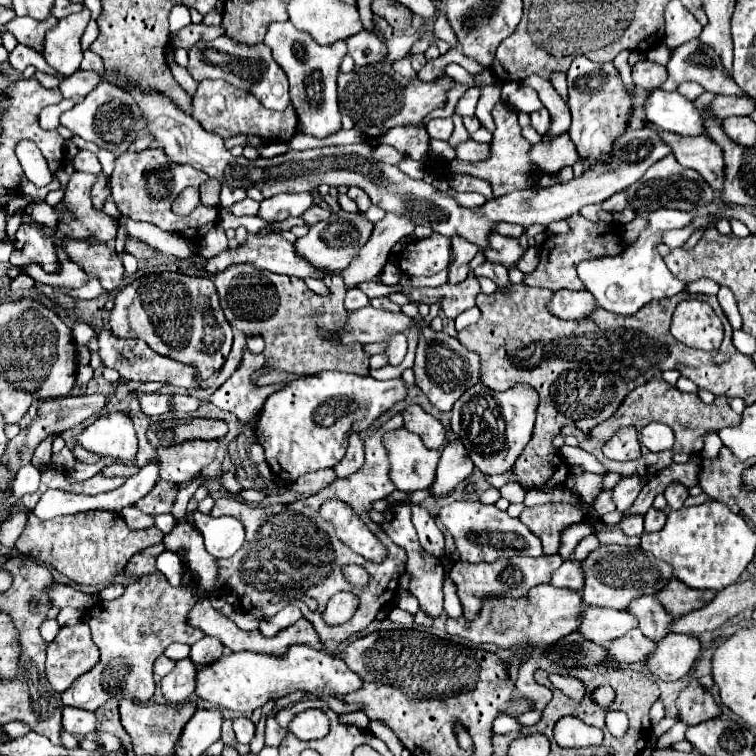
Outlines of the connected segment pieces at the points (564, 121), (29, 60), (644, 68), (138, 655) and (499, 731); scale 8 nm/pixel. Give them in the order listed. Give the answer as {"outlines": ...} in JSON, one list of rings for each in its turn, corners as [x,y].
{"outlines":[[[[529,75],[525,77],[523,85],[533,87],[539,93],[541,103],[551,113],[551,131],[543,137],[543,141],[547,141],[549,137],[555,137],[557,133],[565,133],[571,125],[571,113],[569,113],[567,101],[553,89],[551,81],[545,81],[543,77],[537,77],[537,75]]],[[[19,45],[19,47],[9,55],[9,65],[11,65],[13,69],[17,69],[17,71],[23,71],[25,67],[33,65],[37,71],[43,71],[43,73],[49,73],[49,75],[55,75],[55,77],[59,75],[53,67],[47,65],[47,61],[43,59],[41,53],[33,51],[33,49],[25,47],[25,45]]],[[[637,61],[633,65],[633,83],[641,89],[657,89],[667,81],[667,73],[663,65],[653,61]]],[[[159,571],[143,575],[135,581],[137,583],[125,587],[125,593],[119,599],[99,601],[91,611],[87,611],[85,623],[91,627],[93,641],[101,651],[101,661],[89,673],[73,681],[65,693],[61,693],[65,707],[95,711],[109,697],[133,697],[145,703],[155,691],[155,659],[175,641],[193,645],[197,639],[203,639],[203,633],[185,621],[189,609],[199,599],[197,589],[171,587]]],[[[499,715],[495,721],[493,721],[493,735],[503,735],[503,733],[509,733],[509,731],[519,731],[521,725],[511,719],[509,715]]]]}

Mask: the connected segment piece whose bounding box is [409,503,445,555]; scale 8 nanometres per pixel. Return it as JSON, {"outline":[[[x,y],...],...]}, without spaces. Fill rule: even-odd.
{"outline":[[[409,503],[411,505],[411,519],[419,535],[419,543],[427,553],[433,555],[445,555],[445,545],[443,545],[443,533],[437,529],[435,519],[429,515],[425,507],[419,503]]]}

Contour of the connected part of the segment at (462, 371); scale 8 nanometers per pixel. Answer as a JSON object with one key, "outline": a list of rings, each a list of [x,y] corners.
{"outline":[[[431,327],[423,329],[419,337],[415,357],[415,383],[427,395],[427,399],[441,411],[451,411],[453,403],[471,387],[481,381],[481,357],[463,347],[455,337],[447,333],[435,333]]]}

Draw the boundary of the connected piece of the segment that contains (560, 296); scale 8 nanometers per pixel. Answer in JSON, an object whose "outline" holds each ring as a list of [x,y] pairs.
{"outline":[[[559,289],[549,299],[549,313],[561,319],[583,319],[595,309],[593,299],[585,291]]]}

